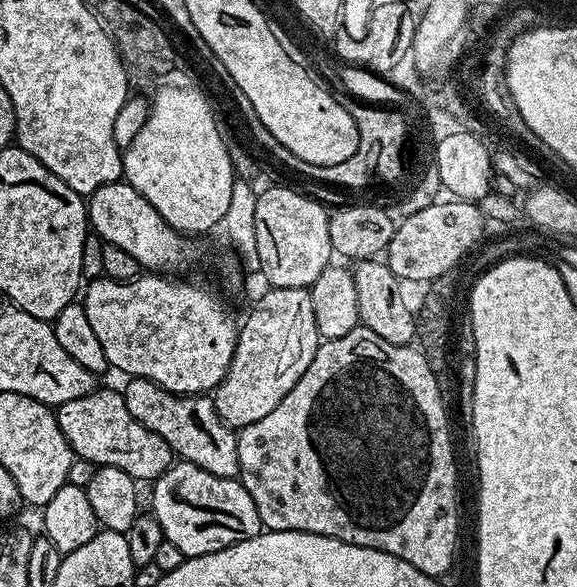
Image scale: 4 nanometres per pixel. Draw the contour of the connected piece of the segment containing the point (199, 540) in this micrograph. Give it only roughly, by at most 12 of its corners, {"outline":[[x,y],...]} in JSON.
{"outline":[[175,461],[150,514],[185,557],[264,530],[238,478]]}

